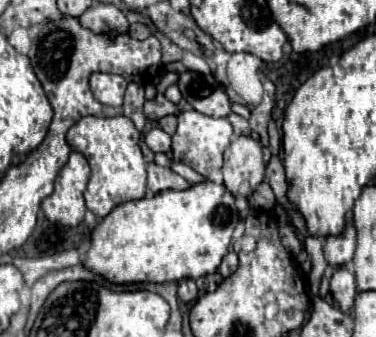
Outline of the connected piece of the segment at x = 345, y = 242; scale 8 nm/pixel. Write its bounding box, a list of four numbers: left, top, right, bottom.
[324,219,356,267]

